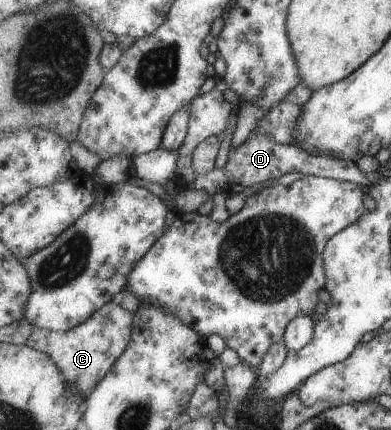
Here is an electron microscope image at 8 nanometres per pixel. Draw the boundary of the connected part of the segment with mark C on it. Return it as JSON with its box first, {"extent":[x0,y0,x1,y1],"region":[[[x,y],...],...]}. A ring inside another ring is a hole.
{"extent":[26,303,135,397],"region":[[[106,303],[92,315],[91,319],[72,330],[34,331],[26,345],[50,355],[58,365],[58,369],[66,375],[66,381],[76,383],[76,387],[80,387],[80,391],[84,391],[84,395],[88,397],[131,346],[135,317],[135,313],[124,309],[121,305]]]}

